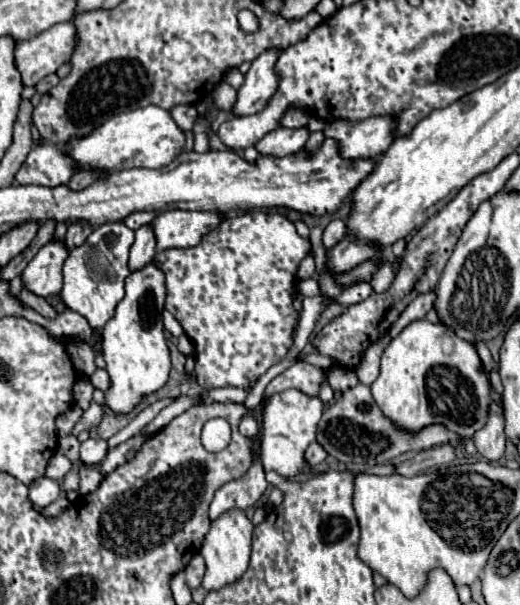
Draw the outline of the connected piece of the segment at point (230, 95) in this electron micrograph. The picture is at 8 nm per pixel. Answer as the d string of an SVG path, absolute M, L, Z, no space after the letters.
M221 81L221 83L215 87L213 97L215 97L217 105L219 105L223 111L229 111L229 109L233 107L235 99L237 99L237 91L235 91L235 89L233 89L229 83Z

